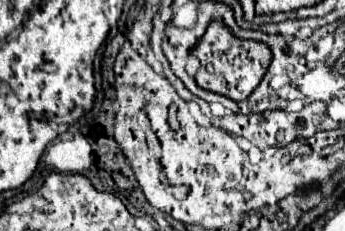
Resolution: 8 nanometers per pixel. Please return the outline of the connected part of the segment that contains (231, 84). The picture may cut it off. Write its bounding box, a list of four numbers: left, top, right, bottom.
[190,20,272,100]

